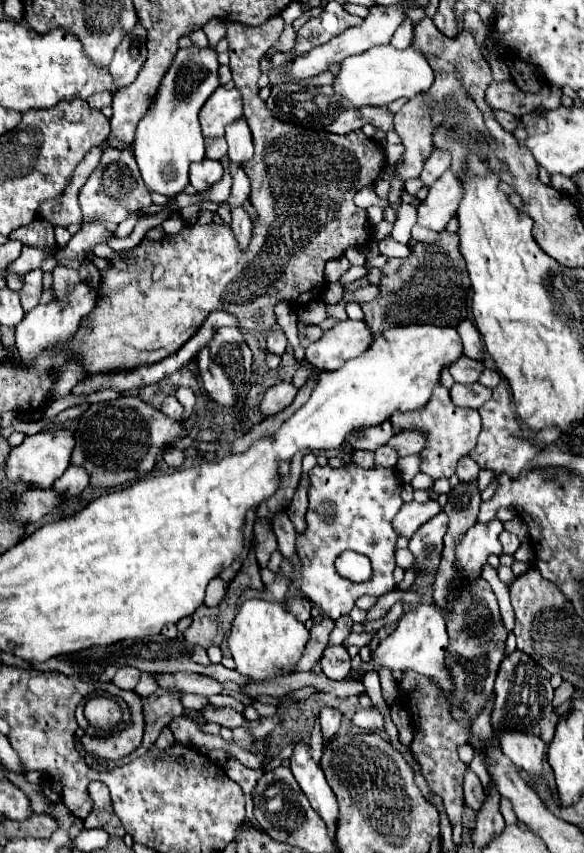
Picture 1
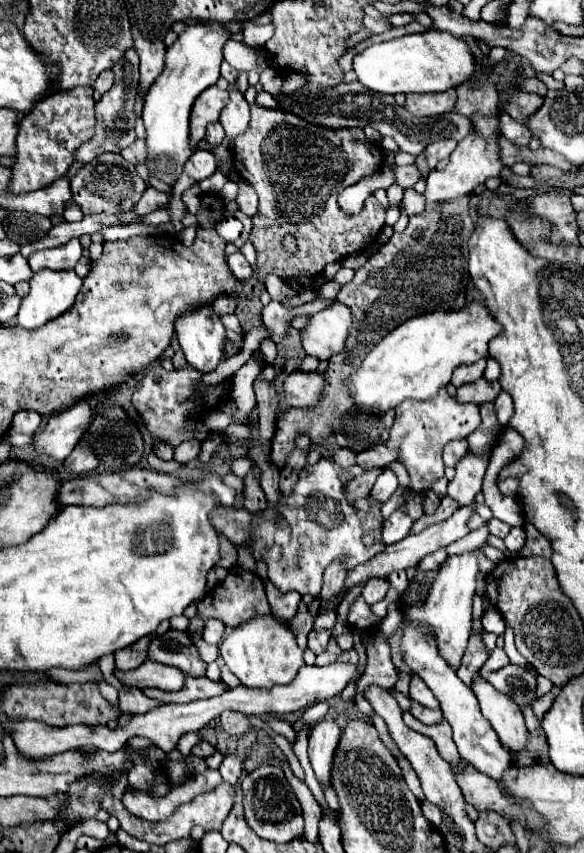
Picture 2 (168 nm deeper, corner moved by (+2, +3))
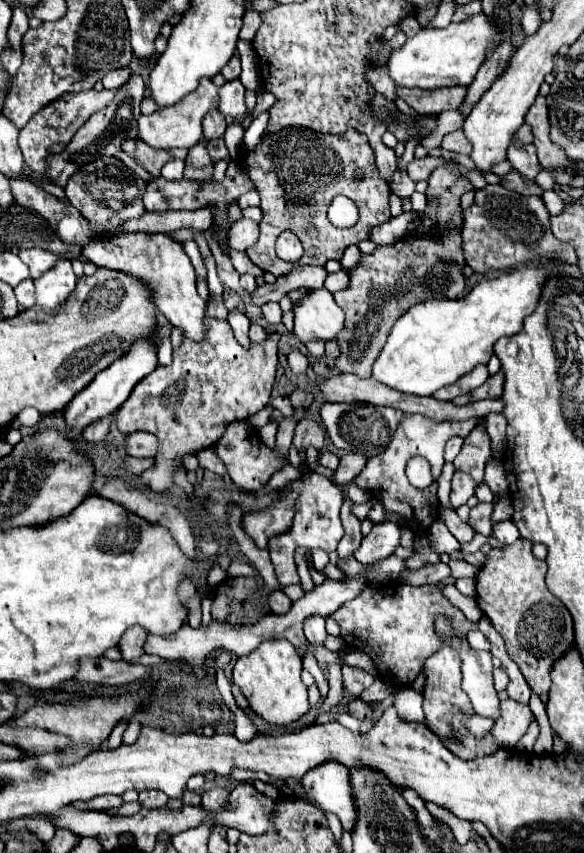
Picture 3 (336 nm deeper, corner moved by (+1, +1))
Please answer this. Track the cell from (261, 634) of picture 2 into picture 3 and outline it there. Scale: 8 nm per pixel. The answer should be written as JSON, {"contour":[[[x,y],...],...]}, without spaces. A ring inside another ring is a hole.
{"contour":[[[286,640],[262,642],[254,652],[236,660],[232,670],[232,682],[242,690],[248,700],[248,706],[254,714],[264,718],[270,724],[290,724],[300,720],[308,710],[308,688],[302,678],[302,660],[296,654],[296,648]]]}

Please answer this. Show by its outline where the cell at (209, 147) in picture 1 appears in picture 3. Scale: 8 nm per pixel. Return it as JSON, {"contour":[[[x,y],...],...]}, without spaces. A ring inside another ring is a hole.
{"contour":[[[210,110],[204,120],[202,120],[202,128],[204,128],[204,138],[212,140],[212,138],[222,138],[224,130],[226,130],[226,118],[220,114],[220,110]]]}

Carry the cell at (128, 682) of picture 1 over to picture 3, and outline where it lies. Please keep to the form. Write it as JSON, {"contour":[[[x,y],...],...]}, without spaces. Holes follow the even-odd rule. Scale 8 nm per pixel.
{"contour":[[[134,626],[130,628],[124,636],[122,636],[122,642],[120,642],[120,652],[122,652],[122,658],[124,660],[136,660],[138,656],[144,654],[142,650],[142,644],[146,640],[146,632],[140,628],[140,626]]]}

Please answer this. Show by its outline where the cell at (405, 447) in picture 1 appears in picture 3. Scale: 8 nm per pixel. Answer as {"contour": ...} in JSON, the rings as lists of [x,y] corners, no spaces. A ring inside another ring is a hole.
{"contour":[[[346,452],[346,454],[342,454],[342,458],[340,458],[338,468],[334,470],[332,482],[334,482],[334,484],[350,484],[350,482],[362,472],[364,466],[366,466],[366,458],[364,458],[364,456],[354,454],[354,452]]]}

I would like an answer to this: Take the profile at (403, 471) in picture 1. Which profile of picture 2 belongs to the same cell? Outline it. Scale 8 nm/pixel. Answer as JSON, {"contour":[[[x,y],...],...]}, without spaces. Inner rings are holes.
{"contour":[[[383,470],[383,474],[377,478],[373,490],[371,490],[371,496],[379,502],[385,502],[395,490],[399,488],[399,482],[397,482],[397,474],[393,470]]]}

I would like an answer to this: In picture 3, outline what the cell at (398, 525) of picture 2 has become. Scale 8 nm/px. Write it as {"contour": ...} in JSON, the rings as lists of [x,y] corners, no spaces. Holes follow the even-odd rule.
{"contour":[[[392,522],[374,524],[372,532],[364,536],[360,548],[354,552],[354,558],[362,564],[374,564],[388,558],[394,548],[400,544],[400,528]]]}

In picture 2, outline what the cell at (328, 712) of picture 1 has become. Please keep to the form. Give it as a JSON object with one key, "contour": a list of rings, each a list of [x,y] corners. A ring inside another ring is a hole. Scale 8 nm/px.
{"contour":[[[327,718],[317,722],[309,734],[309,760],[315,770],[315,776],[321,784],[329,784],[333,752],[339,744],[341,728],[335,720]]]}

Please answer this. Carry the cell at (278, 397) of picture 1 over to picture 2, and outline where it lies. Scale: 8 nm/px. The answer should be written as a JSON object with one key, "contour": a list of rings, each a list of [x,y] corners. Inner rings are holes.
{"contour":[[[291,372],[283,384],[283,400],[289,406],[315,406],[323,384],[323,372]]]}

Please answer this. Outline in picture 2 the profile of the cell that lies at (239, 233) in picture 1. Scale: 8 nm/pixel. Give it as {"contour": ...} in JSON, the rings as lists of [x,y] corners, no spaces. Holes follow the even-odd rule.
{"contour":[[[241,250],[233,252],[233,254],[227,258],[227,262],[229,262],[231,272],[233,272],[239,280],[245,280],[245,278],[251,276],[251,266],[249,266],[249,262],[245,260],[245,256],[243,256]]]}

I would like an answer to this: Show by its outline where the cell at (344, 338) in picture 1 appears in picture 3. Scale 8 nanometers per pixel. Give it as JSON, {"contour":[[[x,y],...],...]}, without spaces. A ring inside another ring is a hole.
{"contour":[[[310,290],[294,308],[293,333],[301,342],[330,341],[342,330],[344,314],[326,290]]]}

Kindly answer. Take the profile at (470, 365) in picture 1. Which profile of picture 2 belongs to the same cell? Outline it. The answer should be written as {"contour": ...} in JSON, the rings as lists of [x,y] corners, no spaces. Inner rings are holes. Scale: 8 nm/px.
{"contour":[[[481,358],[481,360],[477,360],[477,362],[473,362],[473,364],[463,364],[463,366],[459,366],[459,368],[453,372],[451,382],[453,382],[455,386],[463,386],[463,384],[467,384],[467,382],[473,382],[473,380],[481,378],[481,376],[483,376],[483,370],[485,370],[485,362],[487,362],[487,358]]]}

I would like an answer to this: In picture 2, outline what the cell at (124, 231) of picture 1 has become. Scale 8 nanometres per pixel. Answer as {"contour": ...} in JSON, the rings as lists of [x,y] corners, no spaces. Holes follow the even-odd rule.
{"contour":[[[149,186],[149,188],[143,192],[141,200],[133,206],[133,214],[137,214],[137,216],[145,216],[145,214],[149,214],[149,212],[161,208],[161,206],[167,206],[167,204],[169,204],[169,198],[171,198],[169,194],[157,192],[155,188]]]}

